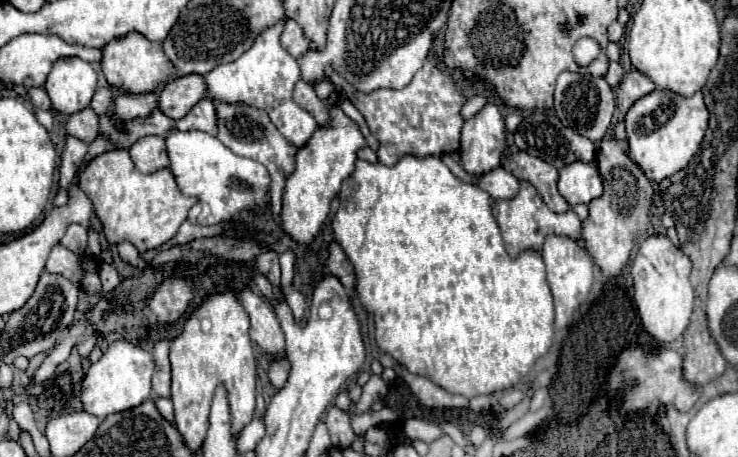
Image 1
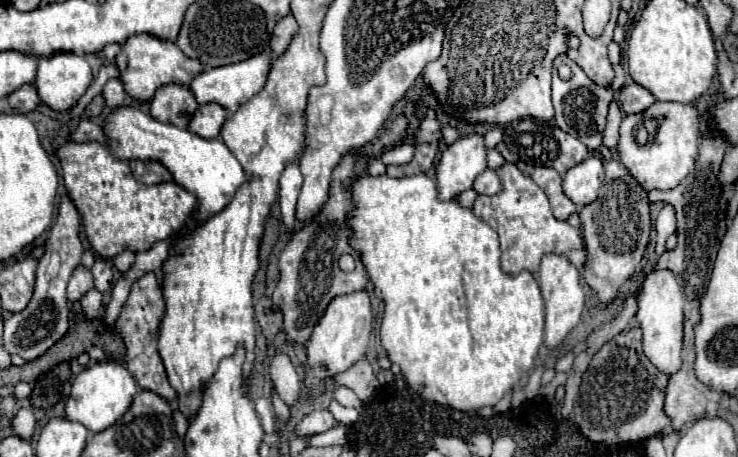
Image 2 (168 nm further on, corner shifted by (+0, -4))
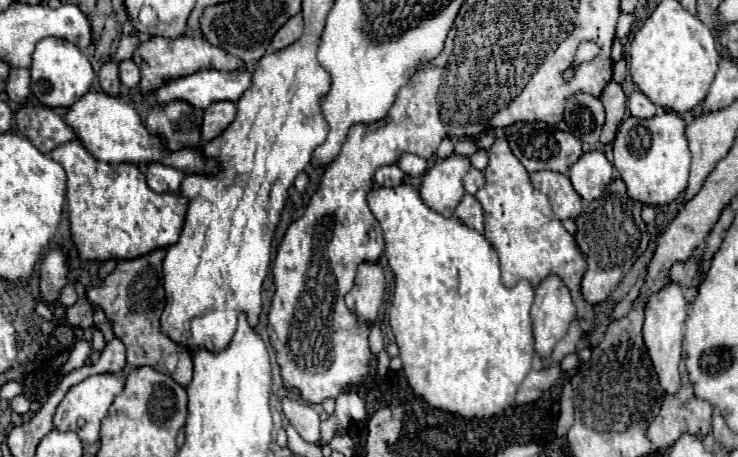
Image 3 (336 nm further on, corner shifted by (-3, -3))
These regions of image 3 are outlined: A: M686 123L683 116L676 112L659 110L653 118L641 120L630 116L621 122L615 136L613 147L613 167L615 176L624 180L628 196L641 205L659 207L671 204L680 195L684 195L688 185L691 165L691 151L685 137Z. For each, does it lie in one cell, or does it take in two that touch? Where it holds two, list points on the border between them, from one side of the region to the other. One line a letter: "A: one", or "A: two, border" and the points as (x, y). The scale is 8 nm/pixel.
A: one

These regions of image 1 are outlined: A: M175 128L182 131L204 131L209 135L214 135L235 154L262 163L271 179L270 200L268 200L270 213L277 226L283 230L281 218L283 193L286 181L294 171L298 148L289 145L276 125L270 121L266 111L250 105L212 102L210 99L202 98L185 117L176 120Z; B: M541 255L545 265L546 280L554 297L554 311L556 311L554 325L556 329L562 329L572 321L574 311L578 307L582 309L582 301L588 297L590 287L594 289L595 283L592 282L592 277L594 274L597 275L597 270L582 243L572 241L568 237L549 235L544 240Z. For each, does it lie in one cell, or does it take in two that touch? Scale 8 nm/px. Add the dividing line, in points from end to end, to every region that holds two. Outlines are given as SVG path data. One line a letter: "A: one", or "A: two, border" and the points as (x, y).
A: two, border (215, 102), (214, 106), (217, 117), (216, 135)
B: one

